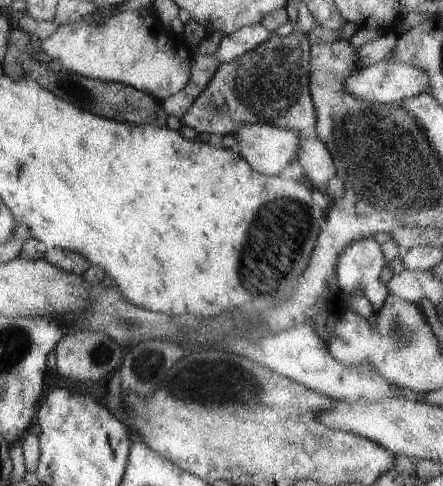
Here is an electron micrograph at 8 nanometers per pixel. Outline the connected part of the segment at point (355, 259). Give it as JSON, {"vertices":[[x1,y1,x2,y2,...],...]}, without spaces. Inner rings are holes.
{"vertices":[[373,237,354,241,338,257,337,285,346,293,361,293,379,309,388,296,387,282,380,274,387,265,380,244]]}

